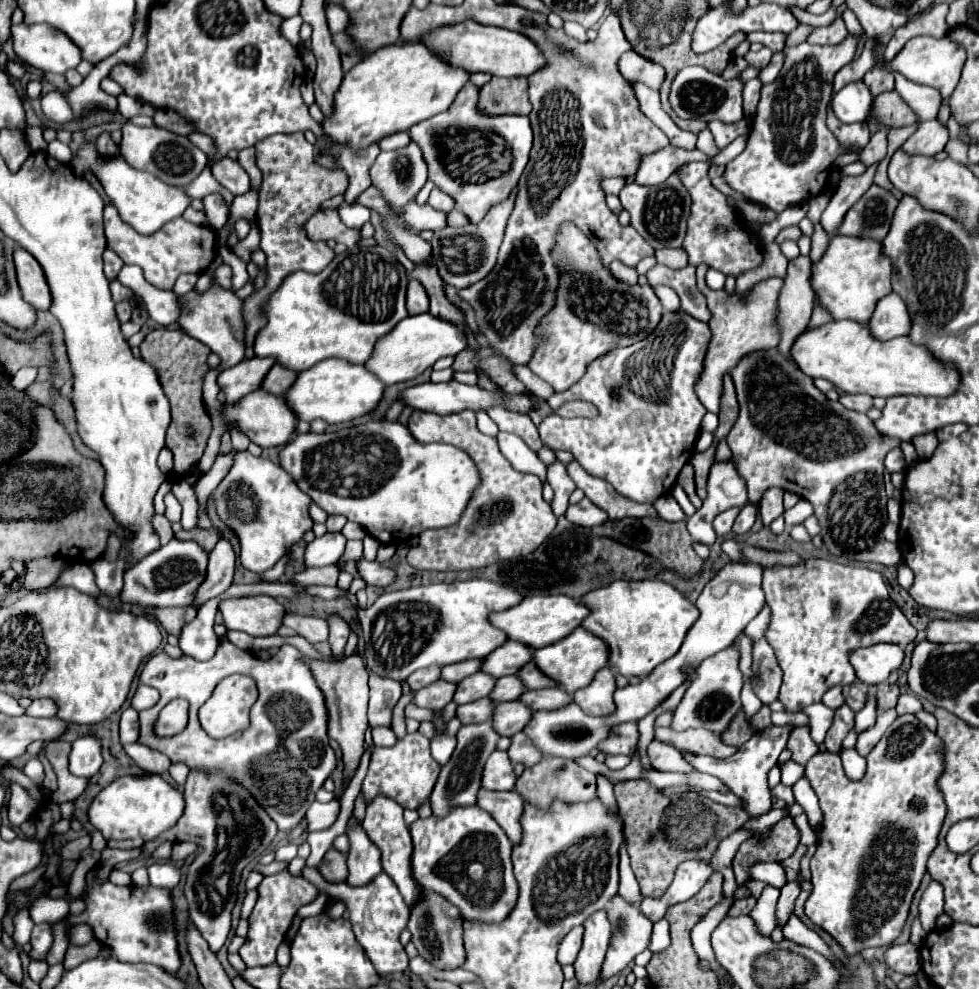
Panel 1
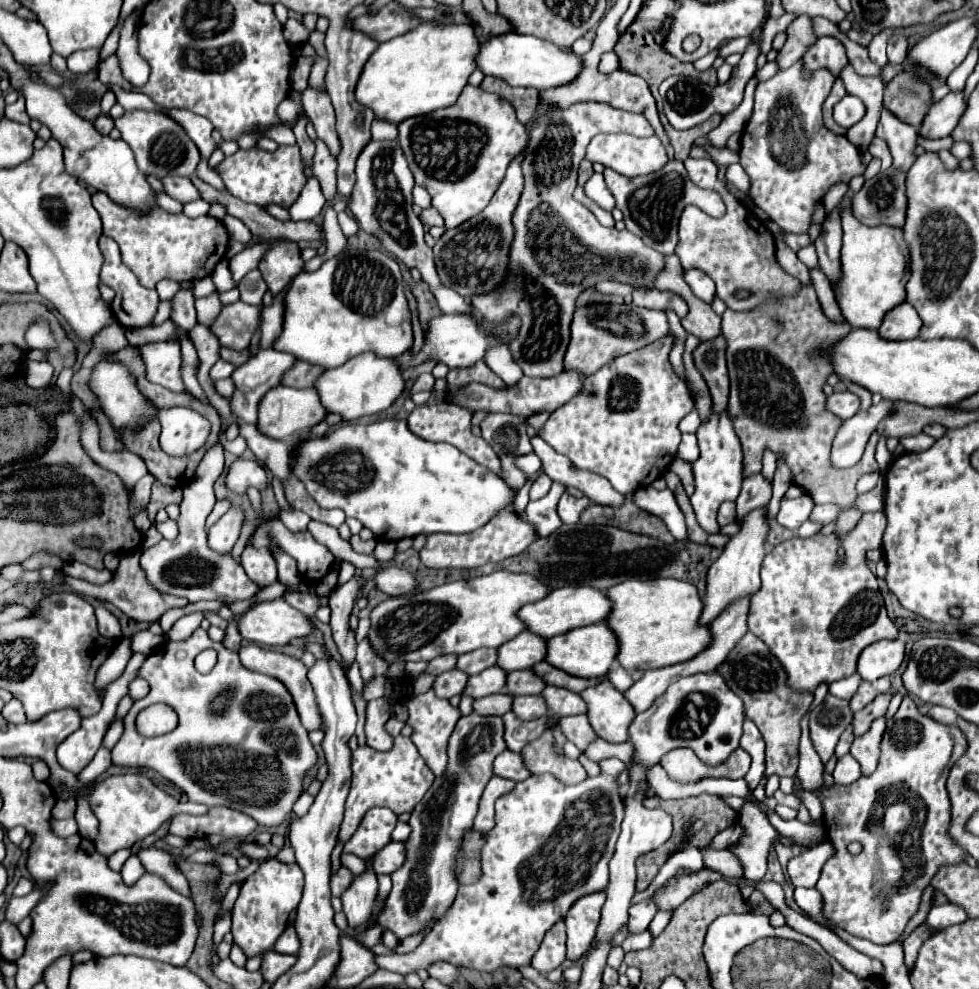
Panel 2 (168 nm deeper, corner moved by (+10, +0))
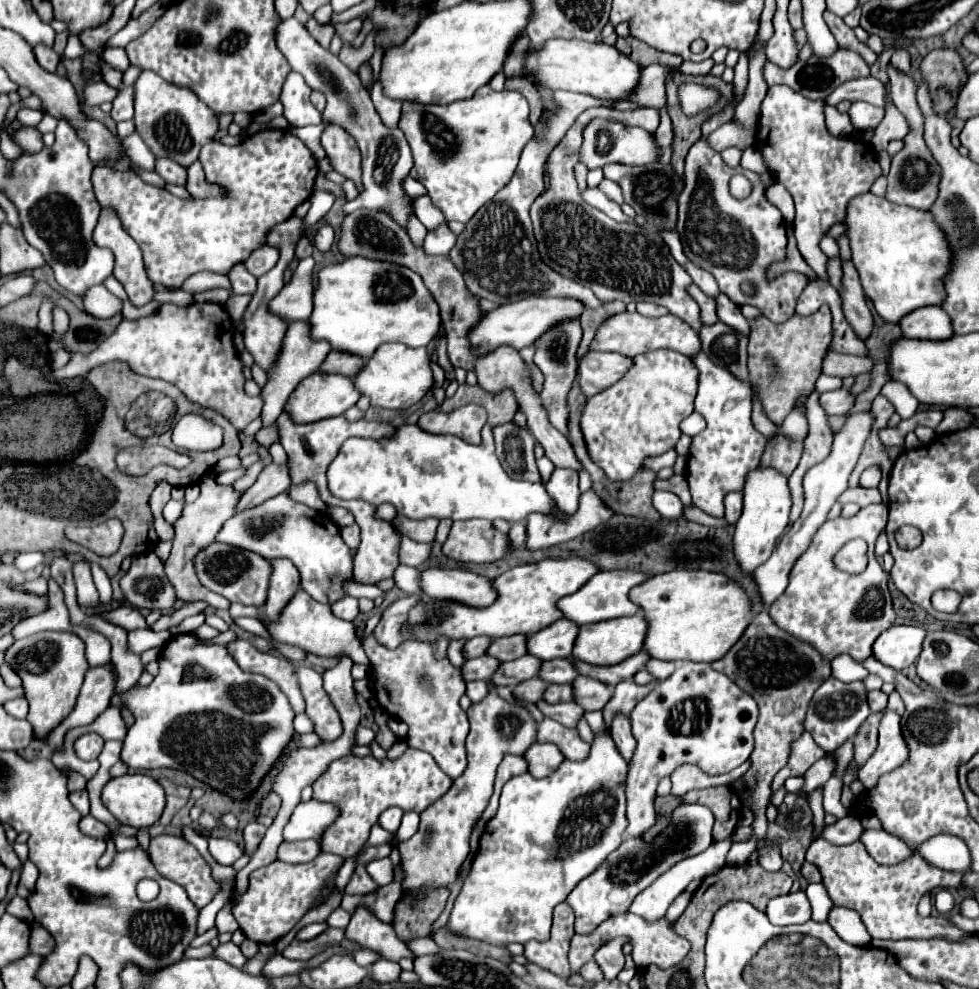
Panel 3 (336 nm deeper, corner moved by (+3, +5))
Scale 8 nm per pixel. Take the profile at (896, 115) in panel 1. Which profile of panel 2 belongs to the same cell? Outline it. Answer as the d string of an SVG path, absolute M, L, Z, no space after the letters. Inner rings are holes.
M911 72L897 74L883 90L883 106L905 124L921 124L927 114L929 86L919 82Z

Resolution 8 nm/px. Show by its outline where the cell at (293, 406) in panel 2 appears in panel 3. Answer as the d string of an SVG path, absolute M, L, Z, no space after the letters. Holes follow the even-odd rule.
M314 373L308 379L302 379L302 383L298 383L286 407L290 407L290 413L300 423L314 423L314 419L328 419L334 415L342 415L346 409L354 407L360 397L362 393L356 389L350 377L336 375L336 373Z

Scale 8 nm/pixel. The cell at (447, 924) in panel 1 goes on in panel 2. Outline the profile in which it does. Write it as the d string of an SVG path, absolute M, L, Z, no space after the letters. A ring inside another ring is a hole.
M469 714L461 716L449 738L449 762L441 776L435 778L423 800L411 812L411 836L407 840L407 860L393 878L393 890L379 916L379 924L391 930L399 940L425 932L429 924L439 922L457 896L453 874L453 856L467 828L473 826L477 804L485 784L491 778L491 760L505 750L503 720L497 716Z

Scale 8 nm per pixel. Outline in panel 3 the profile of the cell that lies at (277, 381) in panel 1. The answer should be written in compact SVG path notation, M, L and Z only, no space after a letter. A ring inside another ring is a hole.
M332 351L326 357L326 363L322 363L320 371L322 373L342 373L342 375L354 377L360 373L362 365L364 365L364 359L358 355L352 355L346 351Z

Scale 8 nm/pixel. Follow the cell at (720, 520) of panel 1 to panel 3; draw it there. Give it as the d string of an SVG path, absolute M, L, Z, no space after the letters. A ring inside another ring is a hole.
M732 491L724 497L724 507L726 507L726 515L724 519L734 525L742 513L742 493L740 491Z

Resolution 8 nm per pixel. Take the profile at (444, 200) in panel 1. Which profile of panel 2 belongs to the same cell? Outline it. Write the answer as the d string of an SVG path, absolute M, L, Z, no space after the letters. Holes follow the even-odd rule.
M417 186L417 188L413 190L413 202L415 202L417 206L421 206L421 208L431 208L429 192L427 192L425 188L421 188L421 186Z

